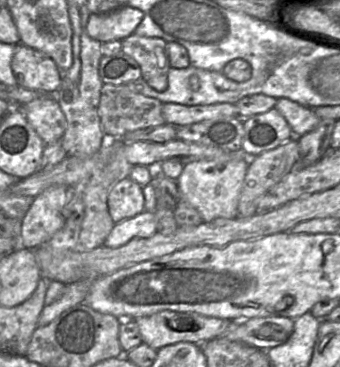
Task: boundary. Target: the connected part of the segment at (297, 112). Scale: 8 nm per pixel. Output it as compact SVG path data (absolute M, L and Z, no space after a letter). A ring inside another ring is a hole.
M277 99L275 108L288 122L294 137L314 130L321 122L312 108L302 106L290 99Z

